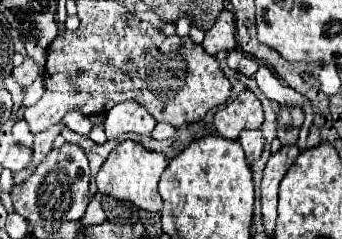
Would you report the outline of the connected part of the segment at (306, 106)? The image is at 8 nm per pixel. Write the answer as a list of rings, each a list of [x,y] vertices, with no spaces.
[[[263,64],[259,66],[259,72],[255,74],[255,80],[257,80],[261,92],[263,92],[269,100],[279,102],[279,106],[299,106],[299,108],[303,110],[305,122],[303,122],[303,126],[301,126],[299,140],[297,140],[297,146],[299,146],[299,150],[303,152],[303,150],[307,148],[307,146],[305,146],[305,138],[307,138],[309,128],[311,128],[311,124],[313,124],[313,108],[311,108],[311,102],[309,102],[303,94],[299,94],[299,92],[291,90],[289,86],[281,84],[281,82],[277,80],[277,76],[273,76],[273,72],[271,72],[269,68],[265,68]]]

